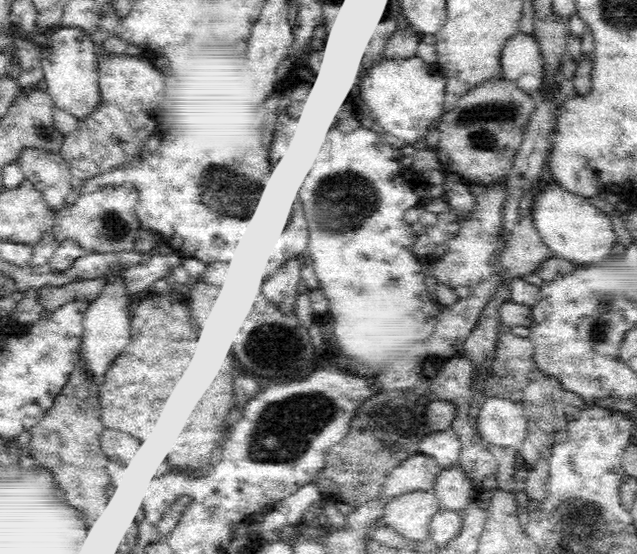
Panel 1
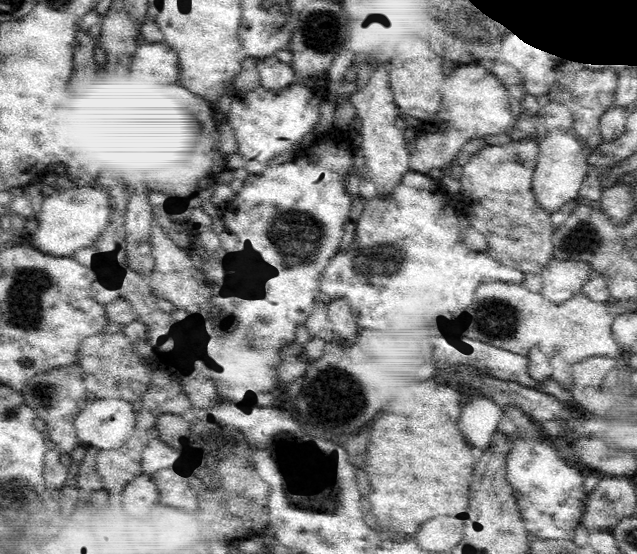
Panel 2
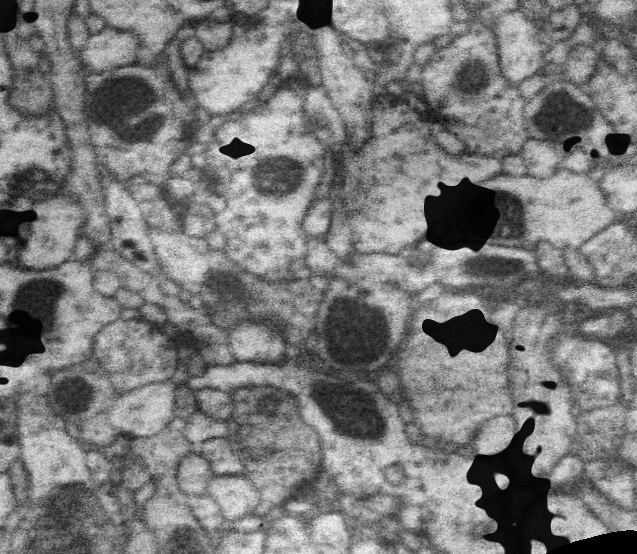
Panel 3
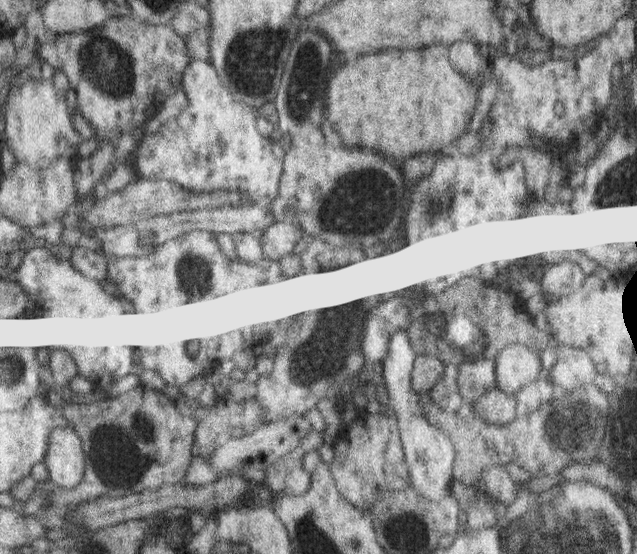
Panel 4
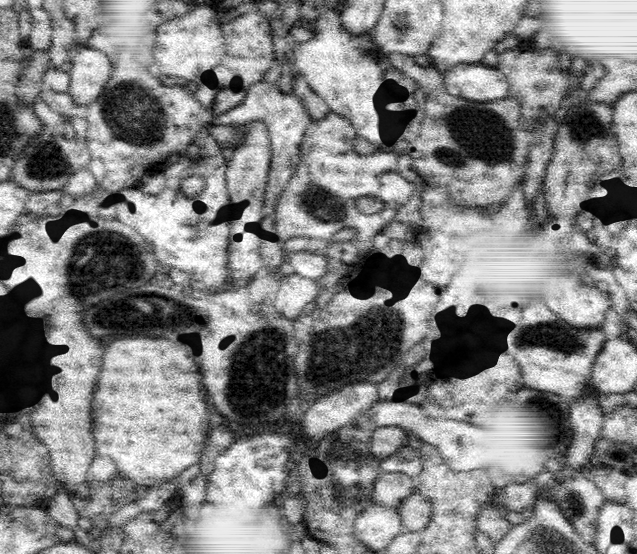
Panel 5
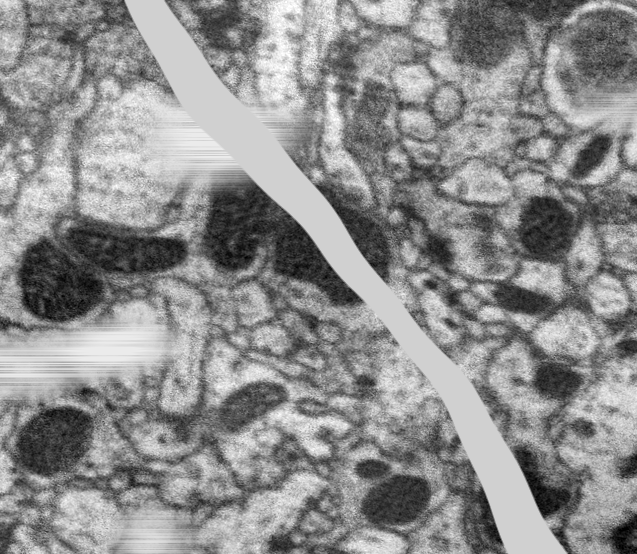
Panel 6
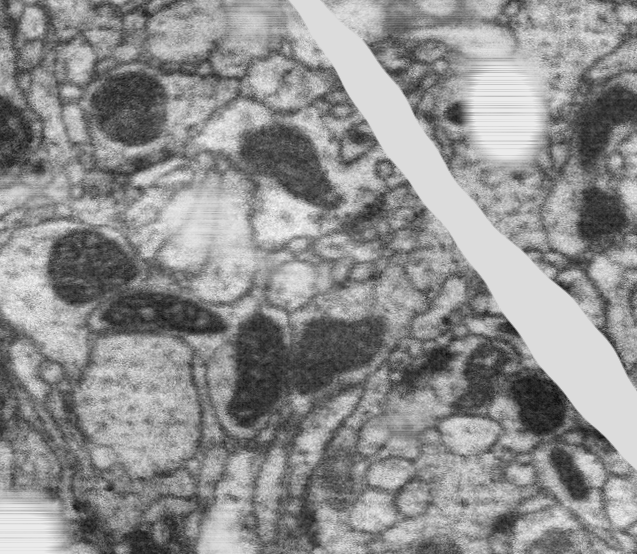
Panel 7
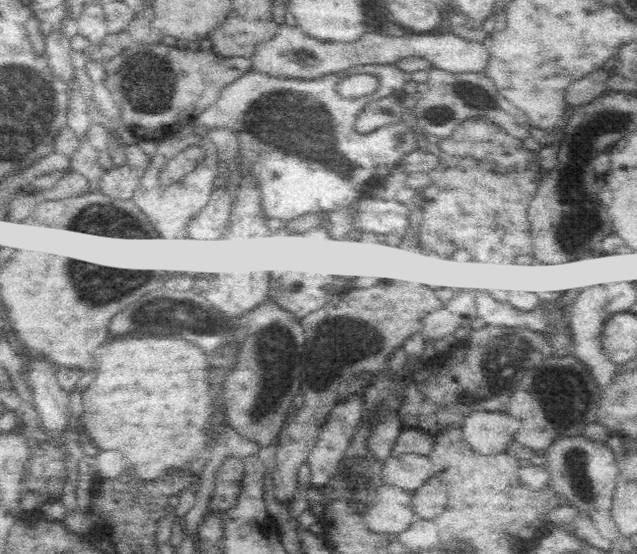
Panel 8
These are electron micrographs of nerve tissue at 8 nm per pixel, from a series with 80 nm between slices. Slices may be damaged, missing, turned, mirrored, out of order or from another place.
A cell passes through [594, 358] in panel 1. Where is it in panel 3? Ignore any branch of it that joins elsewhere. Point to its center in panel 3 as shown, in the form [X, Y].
[55, 313]

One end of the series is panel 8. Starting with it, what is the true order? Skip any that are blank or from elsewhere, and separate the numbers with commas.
8, 7, 6, 5, 4, 3, 2, 1

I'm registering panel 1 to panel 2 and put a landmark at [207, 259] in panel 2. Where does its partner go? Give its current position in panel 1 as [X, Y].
[428, 239]

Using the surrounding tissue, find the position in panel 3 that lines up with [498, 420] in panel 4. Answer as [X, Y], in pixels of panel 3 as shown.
[184, 478]

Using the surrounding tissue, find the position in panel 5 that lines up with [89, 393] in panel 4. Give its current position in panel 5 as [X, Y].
[420, 103]

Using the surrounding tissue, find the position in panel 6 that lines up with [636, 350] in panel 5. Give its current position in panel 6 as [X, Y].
[626, 312]

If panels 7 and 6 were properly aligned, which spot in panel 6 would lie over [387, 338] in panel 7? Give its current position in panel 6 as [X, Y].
[385, 251]

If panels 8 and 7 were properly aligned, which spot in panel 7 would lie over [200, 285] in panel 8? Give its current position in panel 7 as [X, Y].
[183, 284]

